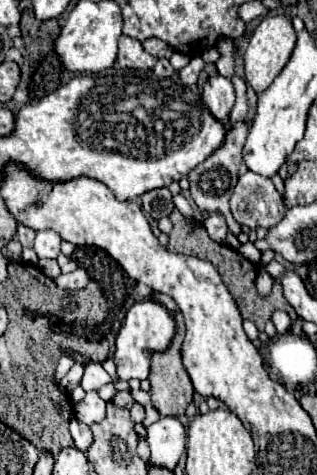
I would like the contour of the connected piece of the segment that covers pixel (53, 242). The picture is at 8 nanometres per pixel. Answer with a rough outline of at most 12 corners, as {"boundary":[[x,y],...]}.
{"boundary":[[37,232],[33,250],[39,258],[57,258],[57,232]]}

